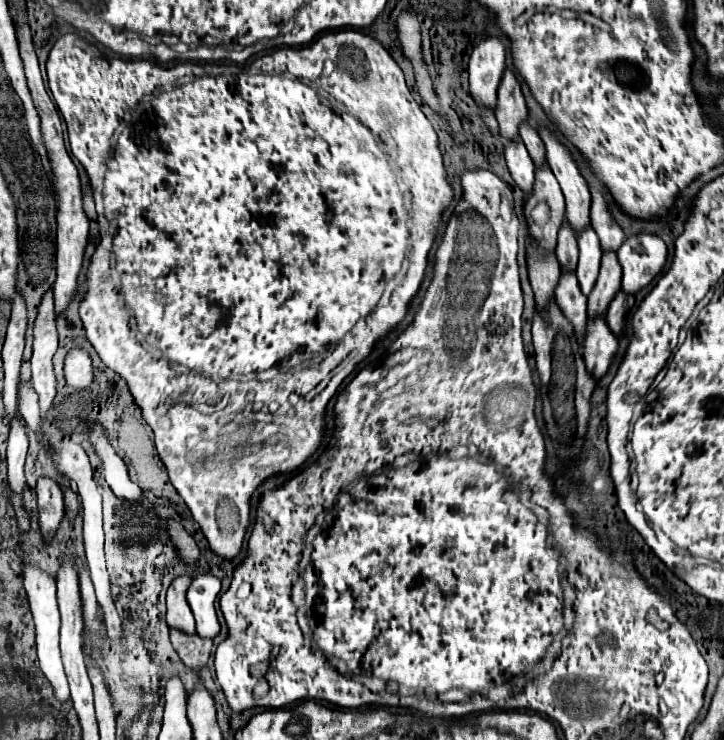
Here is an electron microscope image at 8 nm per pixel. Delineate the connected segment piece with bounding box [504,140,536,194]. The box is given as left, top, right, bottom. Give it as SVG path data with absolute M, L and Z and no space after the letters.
M518 140L518 144L510 144L508 148L504 148L506 154L506 162L508 162L508 170L516 182L516 186L526 192L532 194L532 186L534 186L534 162L530 160L522 140Z

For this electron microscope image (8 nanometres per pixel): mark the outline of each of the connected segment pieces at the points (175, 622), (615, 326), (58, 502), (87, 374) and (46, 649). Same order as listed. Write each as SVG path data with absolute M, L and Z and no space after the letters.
M188 574L180 576L172 582L172 586L168 588L168 594L166 594L166 604L168 604L166 624L170 628L176 628L176 630L186 632L186 634L196 632L194 616L192 616L192 610L186 602L186 590L188 590L190 582L192 582L192 578Z
M616 294L616 298L612 300L610 308L608 308L608 314L606 314L606 322L610 326L610 330L614 332L614 336L622 336L624 332L624 316L626 312L634 306L634 296L630 294Z
M42 478L38 480L36 486L36 494L38 494L38 508L40 508L40 530L44 534L46 540L50 540L64 516L64 498L62 498L62 490L58 488L56 482Z
M72 348L64 358L64 378L76 390L86 390L92 380L92 358L84 348Z
M28 564L24 568L24 588L28 592L28 600L30 600L30 610L34 614L34 622L36 622L36 646L38 646L38 660L40 660L40 668L44 672L44 676L50 680L54 694L60 702L66 702L70 698L68 692L68 680L62 668L62 658L60 658L60 648L58 648L58 632L60 632L60 612L58 612L58 600L56 600L56 592L54 592L54 580L42 572L40 568Z

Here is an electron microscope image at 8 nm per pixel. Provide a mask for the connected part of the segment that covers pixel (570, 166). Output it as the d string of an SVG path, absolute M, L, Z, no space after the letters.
M540 128L540 136L546 144L546 160L550 170L554 172L560 188L566 196L566 220L574 228L574 232L582 232L590 226L590 190L586 180L582 178L576 162L570 152L546 130Z

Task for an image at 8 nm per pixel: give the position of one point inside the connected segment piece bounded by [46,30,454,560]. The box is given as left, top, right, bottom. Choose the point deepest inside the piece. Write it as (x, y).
(253, 218)

